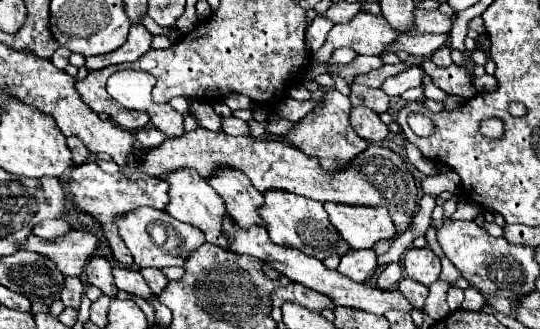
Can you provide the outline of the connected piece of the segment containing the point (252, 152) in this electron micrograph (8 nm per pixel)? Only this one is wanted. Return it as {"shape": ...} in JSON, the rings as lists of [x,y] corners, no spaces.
{"shape":[[[206,128],[186,132],[186,136],[182,138],[168,138],[162,146],[150,148],[150,152],[142,152],[140,172],[152,178],[162,178],[182,168],[192,168],[206,180],[214,174],[216,168],[238,168],[240,172],[246,172],[254,188],[258,188],[258,192],[262,194],[268,190],[286,190],[318,202],[386,206],[390,216],[394,218],[398,232],[410,228],[410,220],[416,210],[418,186],[414,176],[406,168],[404,158],[394,150],[376,144],[370,144],[360,156],[352,160],[346,170],[338,174],[324,172],[316,158],[308,158],[298,148],[286,146],[278,140],[256,140],[250,136],[234,138],[224,132],[210,132]]]}

